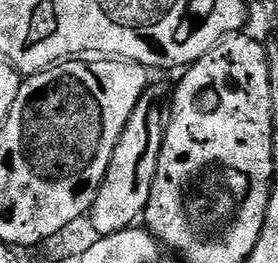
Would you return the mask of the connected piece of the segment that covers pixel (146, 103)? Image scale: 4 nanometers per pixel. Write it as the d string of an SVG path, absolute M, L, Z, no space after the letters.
M148 90L143 93L133 114L129 114L129 122L125 122L125 130L113 150L107 176L101 182L101 190L89 213L91 228L95 231L96 237L134 228L144 219L157 174L165 127L164 105L163 108L159 105L159 100L153 92Z

